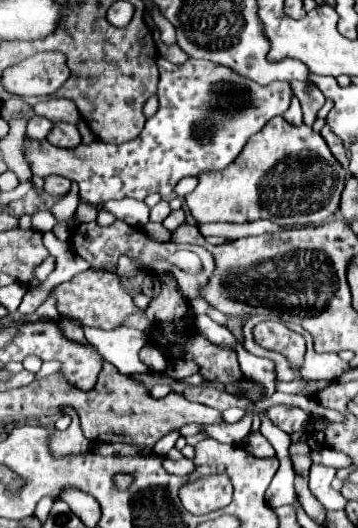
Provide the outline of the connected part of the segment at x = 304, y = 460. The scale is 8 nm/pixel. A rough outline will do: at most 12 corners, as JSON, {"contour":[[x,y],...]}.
{"contour":[[292,442],[288,452],[294,472],[308,480],[310,446]]}

